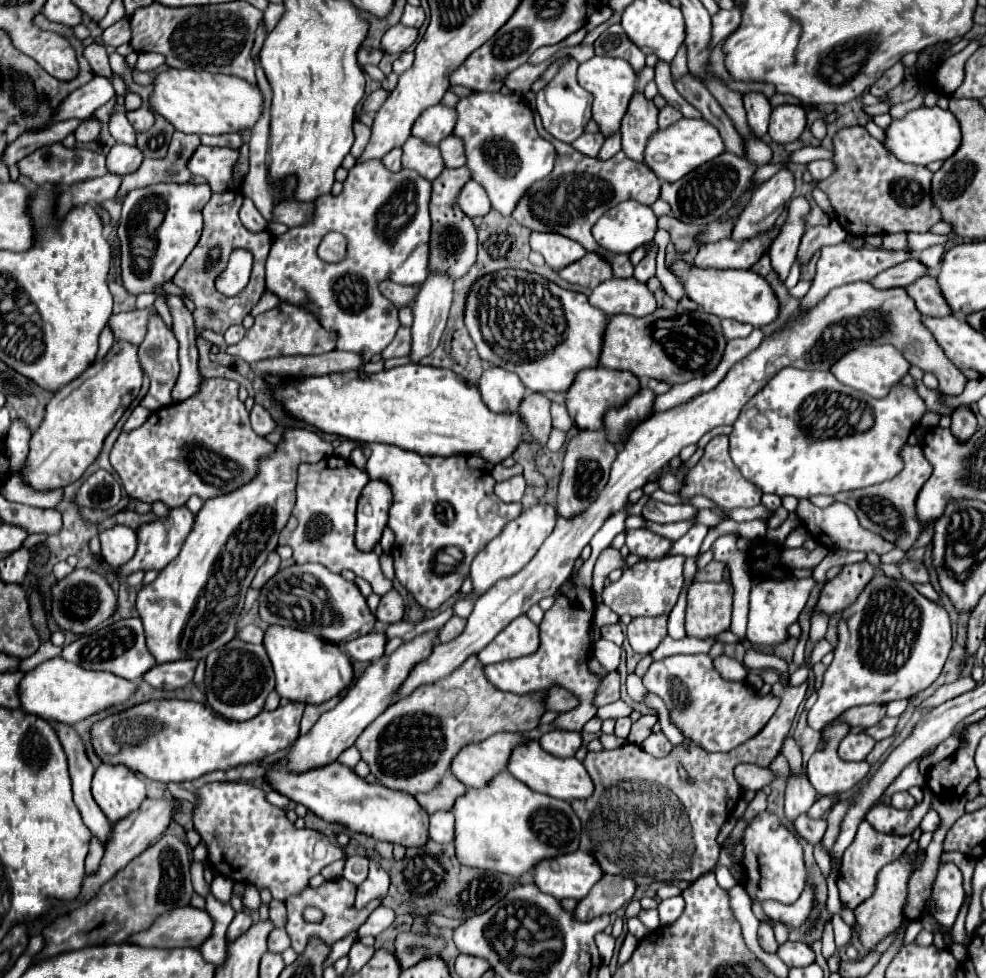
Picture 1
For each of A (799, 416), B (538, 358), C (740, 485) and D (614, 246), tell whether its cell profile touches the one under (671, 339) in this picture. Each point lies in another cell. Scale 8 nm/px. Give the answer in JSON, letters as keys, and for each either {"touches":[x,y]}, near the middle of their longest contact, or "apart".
{"A":"apart","B":{"touches":[603,340]},"C":"apart","D":"apart"}

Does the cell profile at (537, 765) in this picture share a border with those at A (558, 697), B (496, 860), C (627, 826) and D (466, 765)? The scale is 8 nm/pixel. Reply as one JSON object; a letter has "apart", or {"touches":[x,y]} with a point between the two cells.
{"A":"apart","B":{"touches":[534,789]},"C":{"touches":[592,783]},"D":{"touches":[514,750]}}

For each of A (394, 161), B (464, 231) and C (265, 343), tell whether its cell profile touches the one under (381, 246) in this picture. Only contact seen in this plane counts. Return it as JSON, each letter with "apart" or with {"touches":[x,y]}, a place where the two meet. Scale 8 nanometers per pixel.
{"A":{"touches":[389,170]},"B":{"touches":[430,228]},"C":{"touches":[315,316]}}

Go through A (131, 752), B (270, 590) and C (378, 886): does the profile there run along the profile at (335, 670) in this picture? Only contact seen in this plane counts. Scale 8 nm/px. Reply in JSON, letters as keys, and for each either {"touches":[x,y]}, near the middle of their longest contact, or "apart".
{"A":{"touches":[298,701]},"B":{"touches":[305,631]},"C":"apart"}

